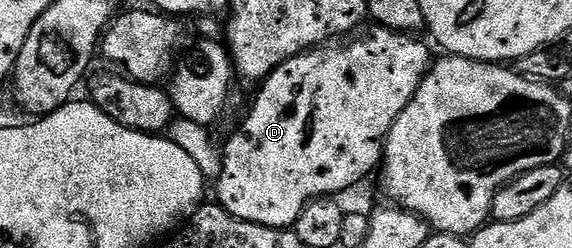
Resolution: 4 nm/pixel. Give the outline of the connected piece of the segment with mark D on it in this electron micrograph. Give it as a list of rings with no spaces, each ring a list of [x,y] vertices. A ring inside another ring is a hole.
[[[379,26],[371,27],[365,27],[363,31],[353,35],[347,42],[332,42],[327,46],[317,46],[309,48],[307,52],[300,52],[297,56],[292,56],[286,62],[282,62],[262,81],[259,85],[260,93],[257,94],[256,101],[253,102],[252,109],[248,112],[248,117],[241,122],[240,129],[229,138],[228,145],[225,143],[222,148],[224,165],[219,180],[214,184],[217,196],[215,199],[221,208],[225,208],[227,212],[234,214],[234,218],[239,220],[271,228],[291,229],[296,223],[298,214],[302,214],[302,210],[312,200],[339,197],[341,195],[339,192],[354,187],[359,180],[366,179],[375,168],[377,171],[381,167],[384,159],[384,142],[388,139],[398,114],[402,114],[402,110],[406,110],[406,106],[410,106],[410,98],[414,98],[418,86],[424,81],[424,75],[428,73],[434,56],[428,53],[428,48],[422,41],[416,40],[420,38],[415,35],[407,32],[395,32]]]

